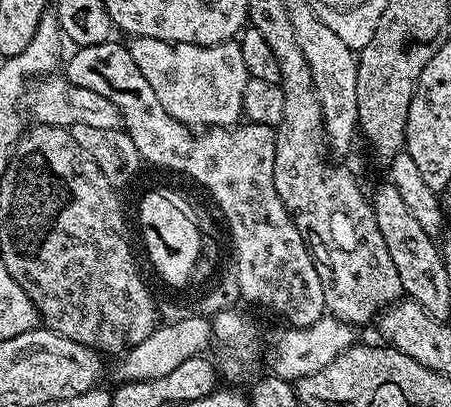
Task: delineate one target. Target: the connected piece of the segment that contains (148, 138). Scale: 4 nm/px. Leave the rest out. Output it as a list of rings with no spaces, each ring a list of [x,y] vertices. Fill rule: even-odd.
[[[112,39],[105,43],[78,46],[74,50],[75,54],[71,58],[68,56],[65,61],[67,80],[77,87],[89,87],[89,91],[97,91],[97,95],[105,95],[105,99],[109,99],[109,103],[113,103],[113,107],[121,111],[122,128],[127,130],[140,158],[146,164],[148,161],[159,169],[172,169],[175,173],[184,173],[211,192],[211,197],[219,204],[219,209],[227,220],[227,229],[231,232],[231,245],[235,248],[233,262],[240,283],[240,298],[244,302],[247,300],[251,305],[260,305],[261,308],[284,317],[288,326],[297,329],[317,323],[317,319],[321,319],[327,313],[325,295],[321,291],[321,279],[317,275],[311,252],[301,239],[293,219],[285,211],[285,203],[281,203],[277,187],[273,187],[274,128],[256,121],[247,121],[234,127],[207,127],[202,131],[193,131],[192,126],[183,125],[177,119],[173,119],[167,114],[165,107],[161,107],[153,87],[149,87],[149,79],[145,79],[137,63],[133,63],[130,48],[126,44],[118,45],[117,41]]]

